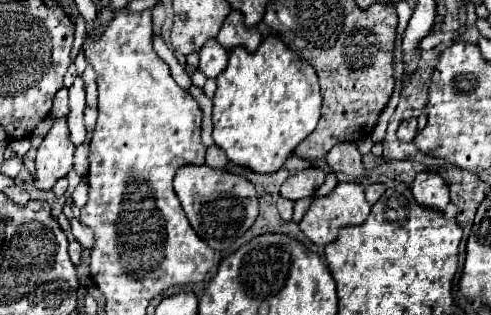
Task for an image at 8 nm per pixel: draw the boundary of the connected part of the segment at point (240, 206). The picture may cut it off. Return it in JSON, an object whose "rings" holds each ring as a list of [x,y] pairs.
{"rings":[[[183,165],[175,173],[173,183],[191,227],[215,251],[229,249],[229,245],[253,225],[259,213],[259,199],[253,183],[247,177],[225,169],[213,169],[209,165]]]}

